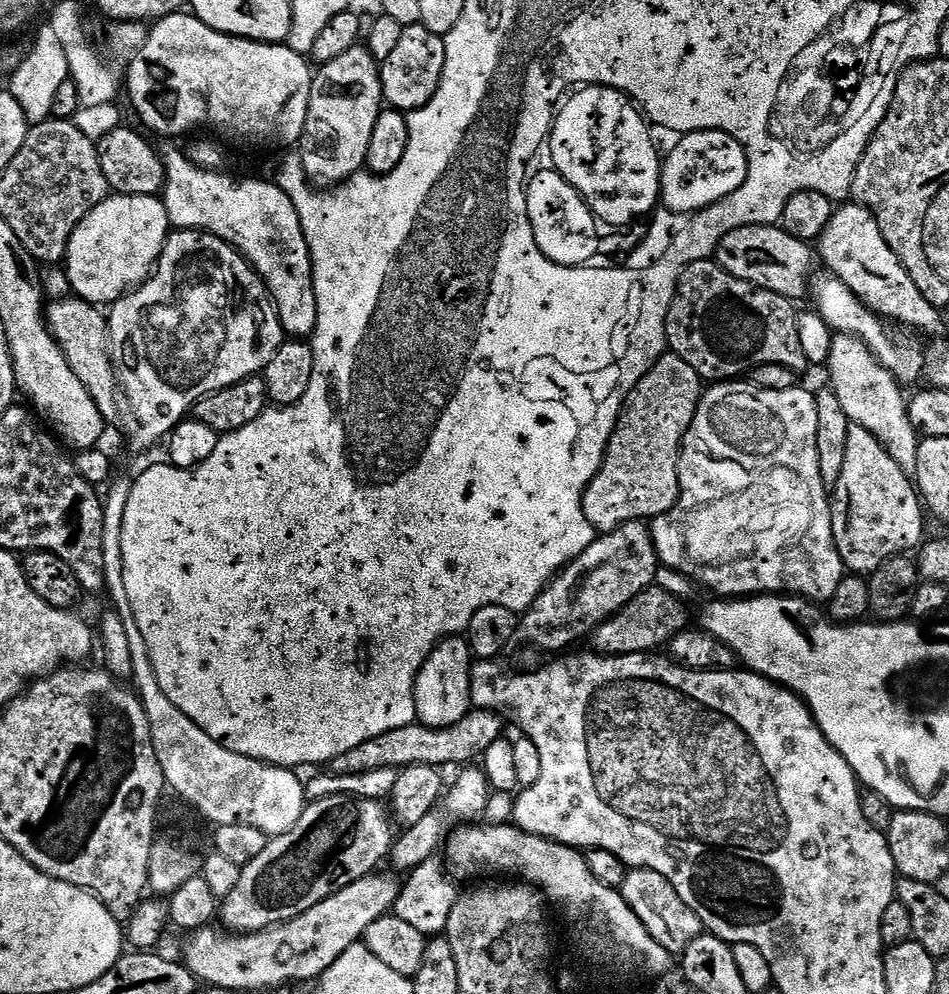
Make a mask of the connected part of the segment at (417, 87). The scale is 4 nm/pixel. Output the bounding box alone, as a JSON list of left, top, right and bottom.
[380,23,446,114]

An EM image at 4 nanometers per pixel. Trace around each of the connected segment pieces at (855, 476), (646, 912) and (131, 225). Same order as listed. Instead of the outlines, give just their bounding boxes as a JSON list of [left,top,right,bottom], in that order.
[[834,424,926,574],[622,868,705,954],[64,195,169,306]]

